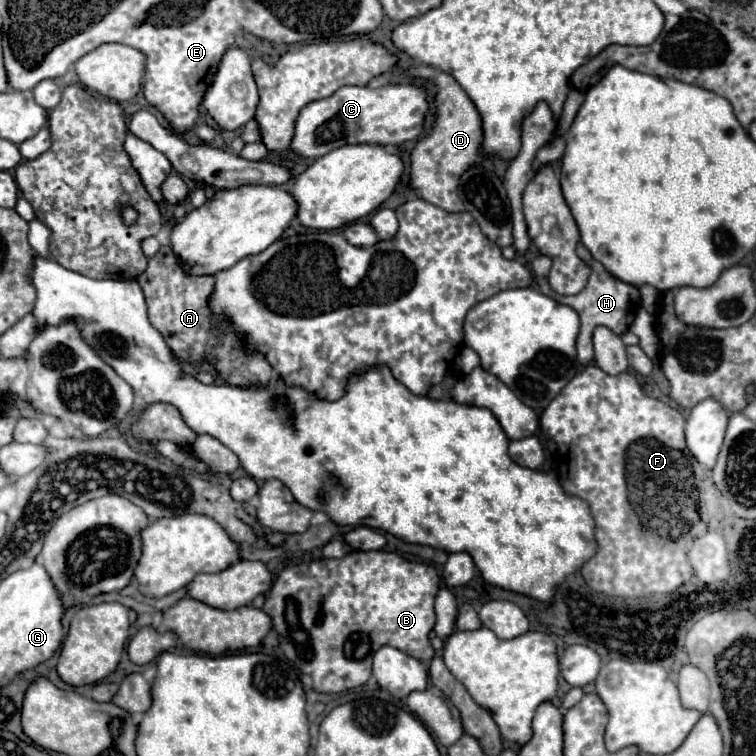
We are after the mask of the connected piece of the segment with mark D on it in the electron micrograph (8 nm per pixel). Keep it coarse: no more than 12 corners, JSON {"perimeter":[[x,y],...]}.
{"perimeter":[[450,74],[438,88],[432,134],[412,150],[410,186],[462,212],[460,176],[484,158],[482,118]]}

